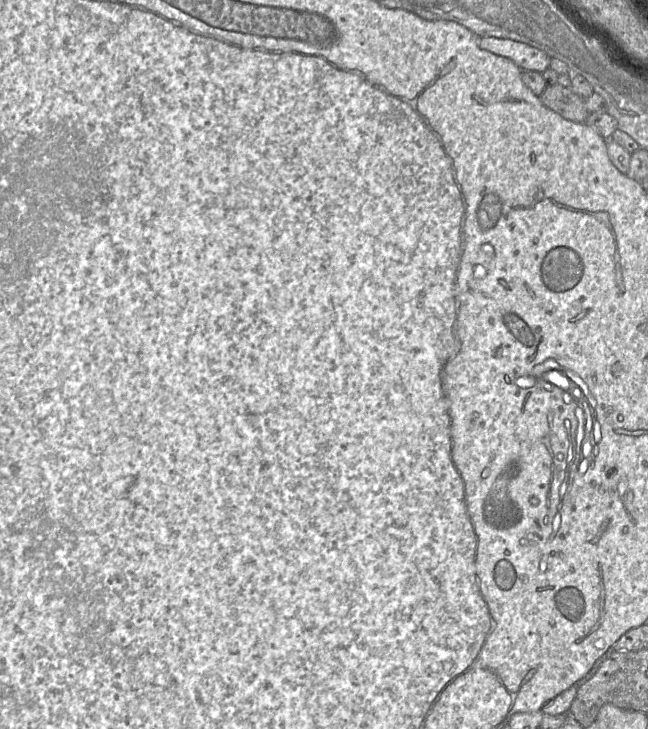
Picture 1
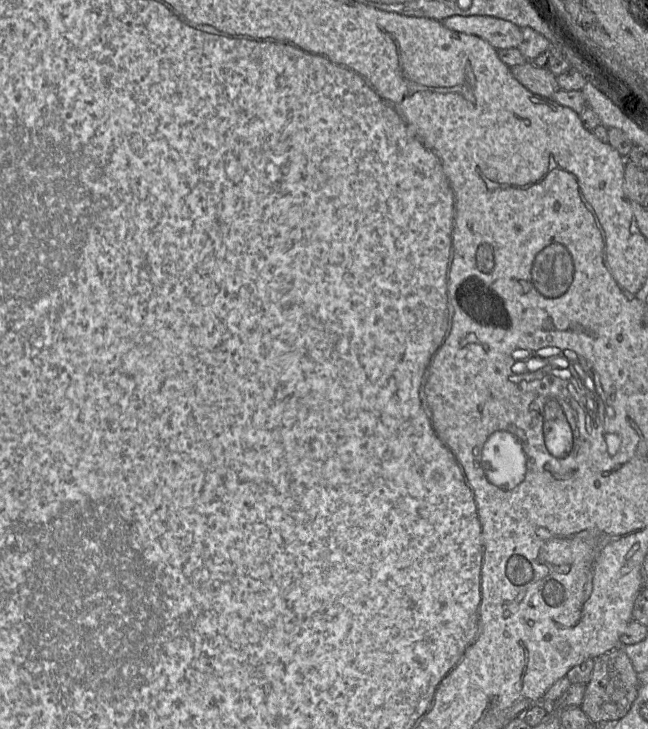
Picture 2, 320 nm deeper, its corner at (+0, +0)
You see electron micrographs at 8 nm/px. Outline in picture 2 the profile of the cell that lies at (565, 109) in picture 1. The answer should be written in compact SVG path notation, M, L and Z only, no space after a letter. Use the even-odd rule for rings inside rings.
M532 62L511 67L514 78L537 96L551 98L559 89L557 77L549 70L536 67Z

